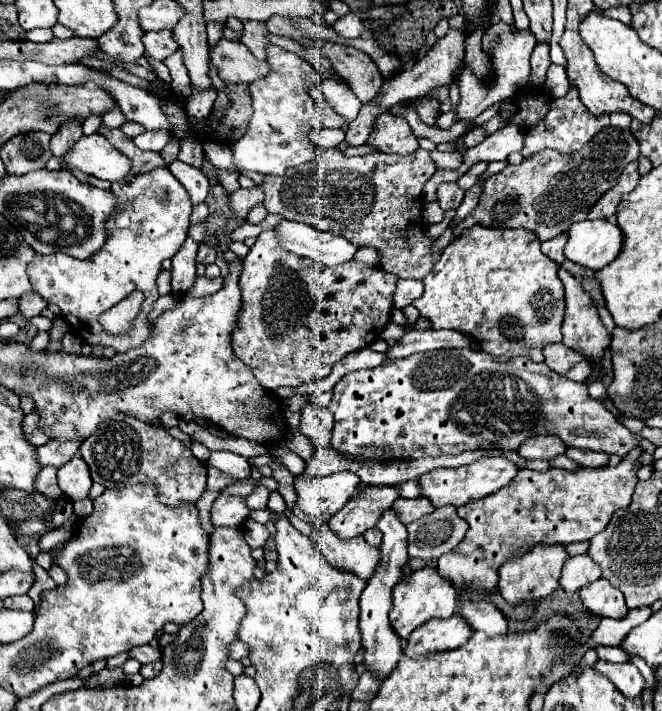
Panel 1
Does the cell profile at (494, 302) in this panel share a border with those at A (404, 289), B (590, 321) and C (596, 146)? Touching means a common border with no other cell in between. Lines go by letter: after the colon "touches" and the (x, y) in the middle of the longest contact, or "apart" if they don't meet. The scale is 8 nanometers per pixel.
A: touches (422, 293)
B: touches (564, 301)
C: touches (501, 228)

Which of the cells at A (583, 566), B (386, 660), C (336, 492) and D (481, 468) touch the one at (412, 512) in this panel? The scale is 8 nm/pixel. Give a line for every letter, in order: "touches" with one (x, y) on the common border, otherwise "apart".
A: apart
B: touches (398, 517)
C: apart
D: touches (429, 500)

